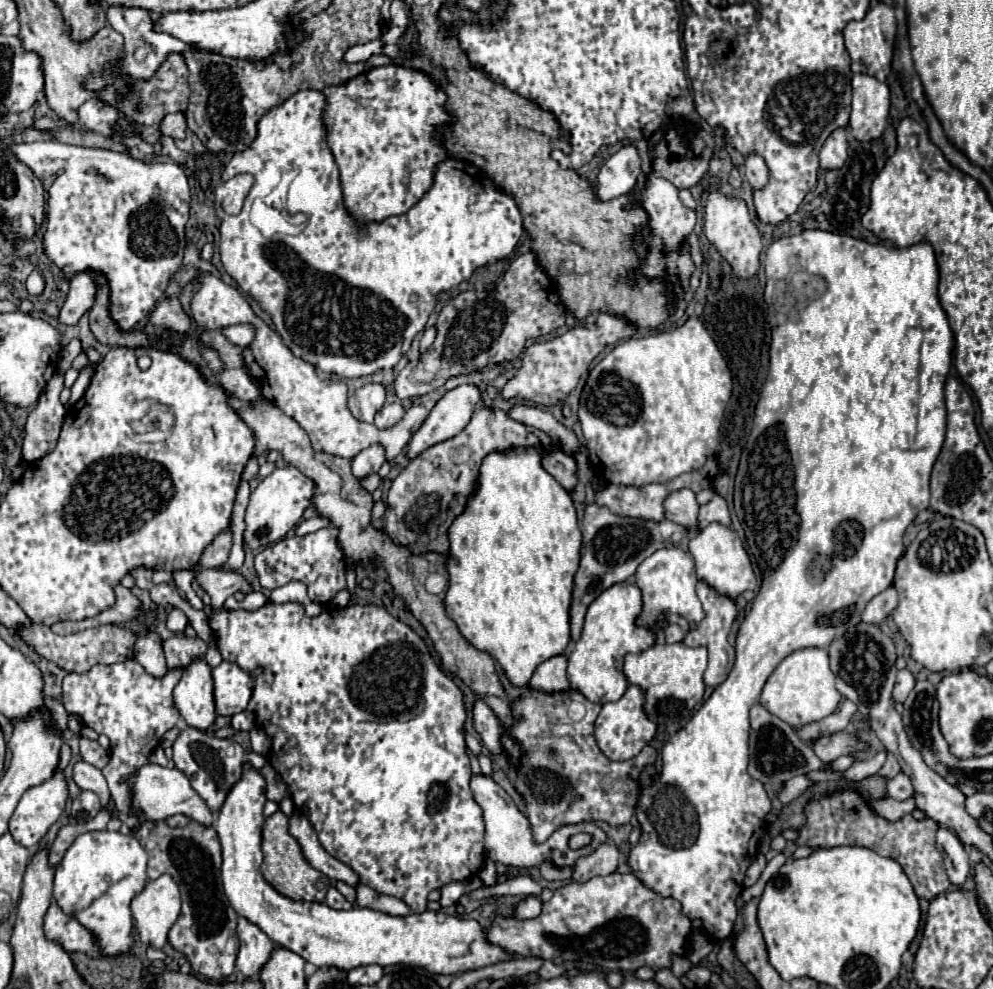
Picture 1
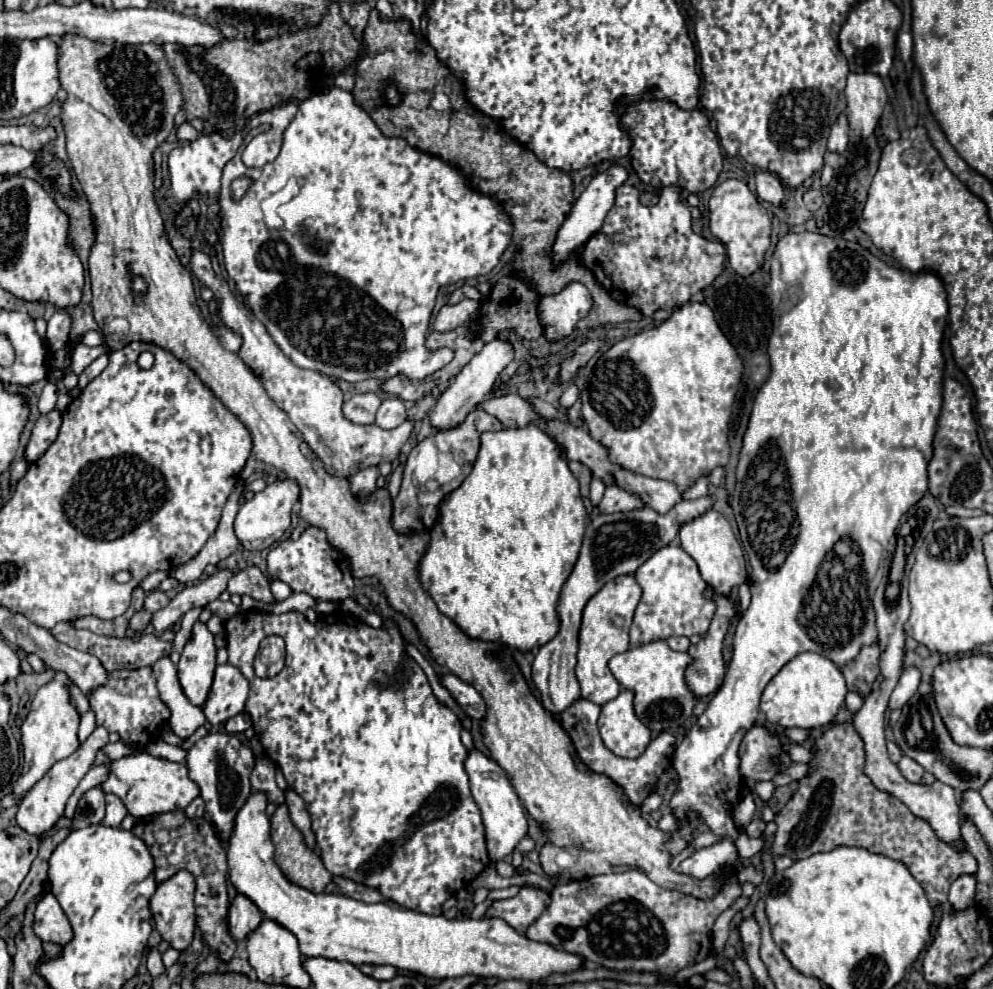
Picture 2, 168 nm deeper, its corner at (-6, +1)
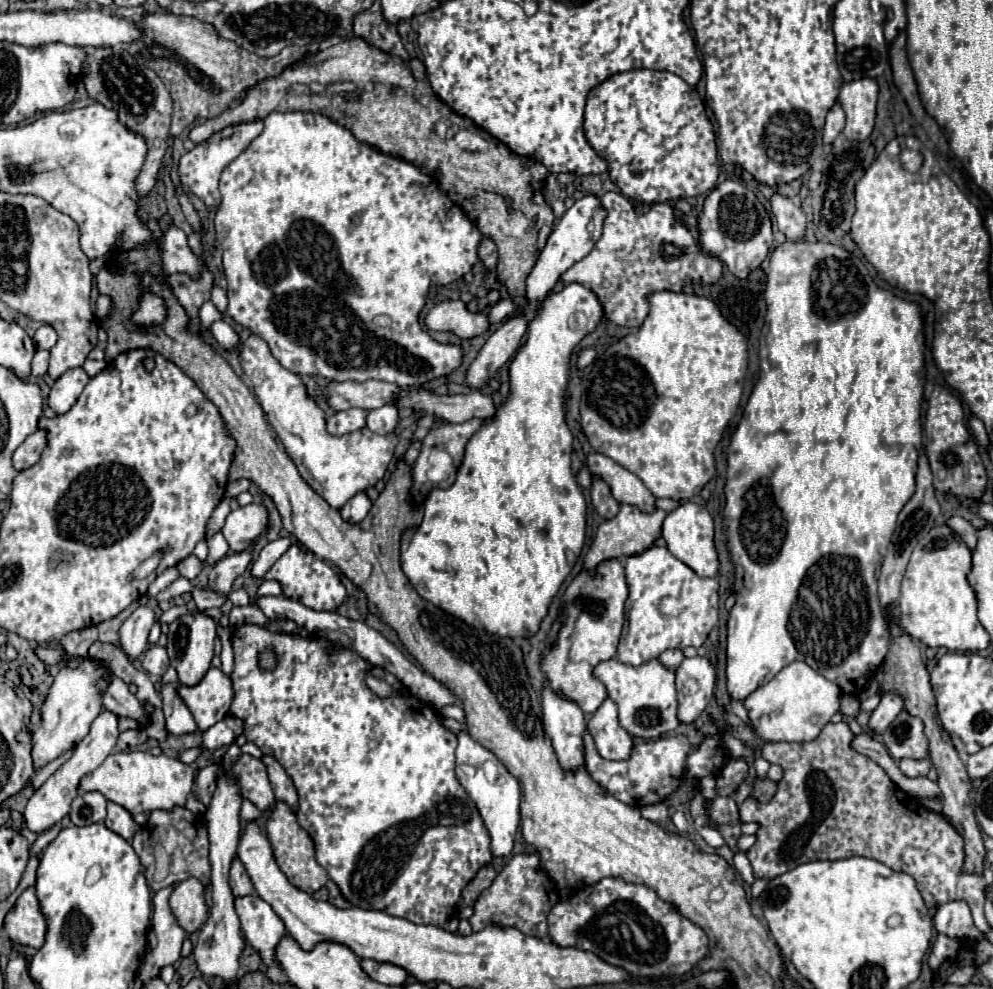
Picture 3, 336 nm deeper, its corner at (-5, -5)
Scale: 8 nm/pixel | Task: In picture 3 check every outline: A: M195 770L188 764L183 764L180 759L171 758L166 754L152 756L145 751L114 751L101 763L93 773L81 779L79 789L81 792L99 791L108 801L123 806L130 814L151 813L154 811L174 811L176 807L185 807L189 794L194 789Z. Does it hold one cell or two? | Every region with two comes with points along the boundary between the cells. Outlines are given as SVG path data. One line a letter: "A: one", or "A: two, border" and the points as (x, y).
A: one

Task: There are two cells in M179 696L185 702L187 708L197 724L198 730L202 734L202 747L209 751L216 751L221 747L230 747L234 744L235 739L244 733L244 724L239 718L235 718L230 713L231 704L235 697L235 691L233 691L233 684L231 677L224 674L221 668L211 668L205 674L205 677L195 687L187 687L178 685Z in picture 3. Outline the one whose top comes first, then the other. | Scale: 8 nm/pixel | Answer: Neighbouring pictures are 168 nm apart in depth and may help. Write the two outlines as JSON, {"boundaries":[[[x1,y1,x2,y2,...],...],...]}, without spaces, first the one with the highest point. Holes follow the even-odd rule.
{"boundaries":[[[213,667,195,687,178,685,178,693,202,733,229,715,235,697,231,677]],[[229,713,218,724,215,724,202,734,202,747,209,751,216,751,221,747,230,747,234,744,235,739,244,733,244,724,239,718,235,718]]]}

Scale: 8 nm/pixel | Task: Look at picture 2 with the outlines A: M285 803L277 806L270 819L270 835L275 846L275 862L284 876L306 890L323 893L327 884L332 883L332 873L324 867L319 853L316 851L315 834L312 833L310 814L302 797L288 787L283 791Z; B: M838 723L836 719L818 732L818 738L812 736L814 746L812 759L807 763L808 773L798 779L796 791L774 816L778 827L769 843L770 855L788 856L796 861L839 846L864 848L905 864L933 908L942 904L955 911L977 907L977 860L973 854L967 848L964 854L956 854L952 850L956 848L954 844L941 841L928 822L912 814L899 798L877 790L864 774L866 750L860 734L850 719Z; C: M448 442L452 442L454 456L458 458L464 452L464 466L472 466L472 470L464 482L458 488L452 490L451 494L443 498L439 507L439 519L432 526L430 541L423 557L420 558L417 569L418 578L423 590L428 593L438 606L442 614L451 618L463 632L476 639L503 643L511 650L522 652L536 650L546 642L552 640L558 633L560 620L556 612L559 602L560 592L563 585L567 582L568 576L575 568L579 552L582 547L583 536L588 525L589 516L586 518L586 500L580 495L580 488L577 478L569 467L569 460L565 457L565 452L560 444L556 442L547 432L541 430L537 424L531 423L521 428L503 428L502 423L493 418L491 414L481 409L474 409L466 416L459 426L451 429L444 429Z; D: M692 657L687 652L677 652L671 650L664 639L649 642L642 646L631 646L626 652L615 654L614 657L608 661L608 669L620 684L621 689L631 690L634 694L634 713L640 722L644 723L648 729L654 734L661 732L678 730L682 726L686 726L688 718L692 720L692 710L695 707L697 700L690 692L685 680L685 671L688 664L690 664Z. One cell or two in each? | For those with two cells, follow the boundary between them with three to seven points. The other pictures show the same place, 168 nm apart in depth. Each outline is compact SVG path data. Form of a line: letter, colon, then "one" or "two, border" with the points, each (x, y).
A: two, border (285, 803), (293, 825), (303, 836), (303, 840), (315, 850)
B: two, border (974, 875), (962, 874), (950, 886), (946, 898), (947, 903)
C: two, border (502, 428), (484, 431), (479, 436), (479, 447), (472, 466)
D: one

